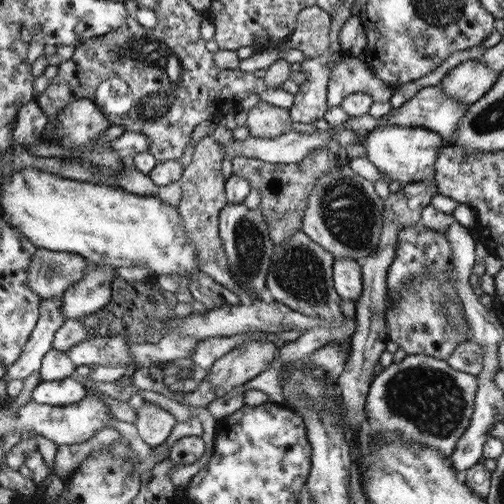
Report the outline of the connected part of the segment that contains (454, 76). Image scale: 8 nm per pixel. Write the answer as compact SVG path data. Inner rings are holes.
M482 60L462 61L445 73L437 86L448 97L469 106L491 88L498 75Z

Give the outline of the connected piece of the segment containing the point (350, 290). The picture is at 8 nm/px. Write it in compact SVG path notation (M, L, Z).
M347 258L334 260L332 264L332 285L341 299L354 299L355 301L362 289L359 263Z

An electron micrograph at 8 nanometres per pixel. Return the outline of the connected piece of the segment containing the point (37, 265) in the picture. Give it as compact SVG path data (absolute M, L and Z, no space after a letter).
M35 249L28 262L28 287L38 298L53 298L62 295L68 286L75 284L84 275L86 259L71 252Z

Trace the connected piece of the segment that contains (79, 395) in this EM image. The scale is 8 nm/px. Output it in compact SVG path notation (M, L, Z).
M73 378L37 384L31 392L31 401L51 406L76 404L86 396L85 388Z

